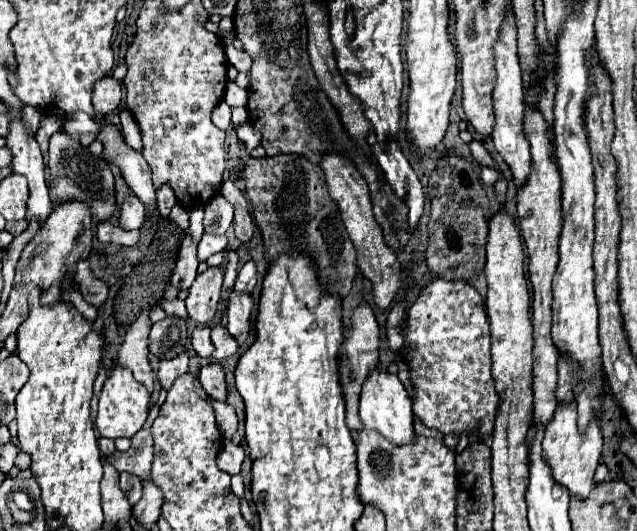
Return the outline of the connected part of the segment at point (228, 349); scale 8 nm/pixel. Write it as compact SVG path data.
M224 326L212 328L212 344L214 344L214 352L212 352L214 360L224 360L238 350L236 340L228 334L228 330Z

